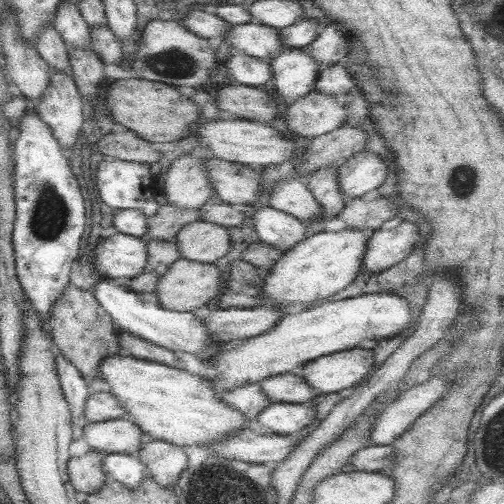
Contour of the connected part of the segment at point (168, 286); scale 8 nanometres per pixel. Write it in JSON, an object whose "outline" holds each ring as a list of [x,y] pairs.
{"outline":[[[179,258],[172,262],[161,276],[144,270],[134,276],[126,288],[135,293],[155,292],[157,303],[163,310],[190,312],[203,307],[211,298],[216,296],[219,292],[219,277],[219,271],[213,263],[201,263]]]}

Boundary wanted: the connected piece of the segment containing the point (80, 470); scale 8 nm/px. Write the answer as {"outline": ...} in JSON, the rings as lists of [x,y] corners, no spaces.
{"outline":[[[89,449],[81,457],[71,457],[66,462],[68,481],[76,492],[96,493],[107,480],[101,466],[103,455]]]}

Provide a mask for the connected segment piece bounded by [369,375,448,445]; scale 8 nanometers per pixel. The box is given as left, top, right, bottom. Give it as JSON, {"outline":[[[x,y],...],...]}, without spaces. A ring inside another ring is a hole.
{"outline":[[[429,376],[415,387],[407,387],[396,399],[381,407],[372,418],[369,445],[391,445],[397,436],[425,409],[428,409],[448,387],[445,377]]]}

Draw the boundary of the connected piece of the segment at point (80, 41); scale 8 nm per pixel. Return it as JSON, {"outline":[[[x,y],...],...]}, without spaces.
{"outline":[[[61,2],[54,14],[51,26],[59,33],[66,46],[74,49],[88,49],[90,28],[81,18],[76,5]]]}

